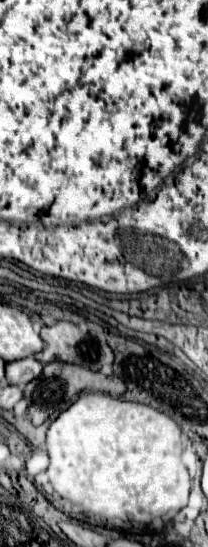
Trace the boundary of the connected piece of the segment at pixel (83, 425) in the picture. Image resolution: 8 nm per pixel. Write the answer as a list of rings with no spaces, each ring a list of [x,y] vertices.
[[[103,392],[81,394],[77,402],[61,412],[49,426],[47,452],[51,458],[51,464],[47,468],[51,486],[57,494],[61,494],[61,498],[81,506],[83,514],[149,524],[153,518],[161,518],[169,510],[179,512],[187,506],[191,478],[185,464],[181,462],[181,430],[175,420],[151,406],[125,402]]]

